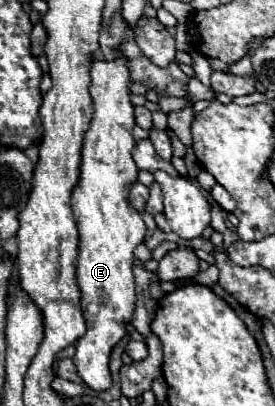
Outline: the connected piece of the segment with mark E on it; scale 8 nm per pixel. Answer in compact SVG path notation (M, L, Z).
M117 48L119 56L115 60L101 60L93 58L91 62L91 98L93 98L93 118L89 124L89 130L85 132L83 150L81 150L81 176L77 186L73 188L71 196L71 208L79 226L79 258L77 258L77 282L81 288L81 308L87 324L85 336L77 340L73 362L79 370L79 376L83 382L93 390L107 390L111 386L111 374L109 374L109 354L113 346L125 336L125 326L133 318L135 310L135 276L133 276L133 250L145 240L145 222L141 214L131 206L129 190L137 182L137 166L131 158L131 152L135 148L133 138L133 104L131 104L131 74L129 74L129 58L123 54L121 48Z

